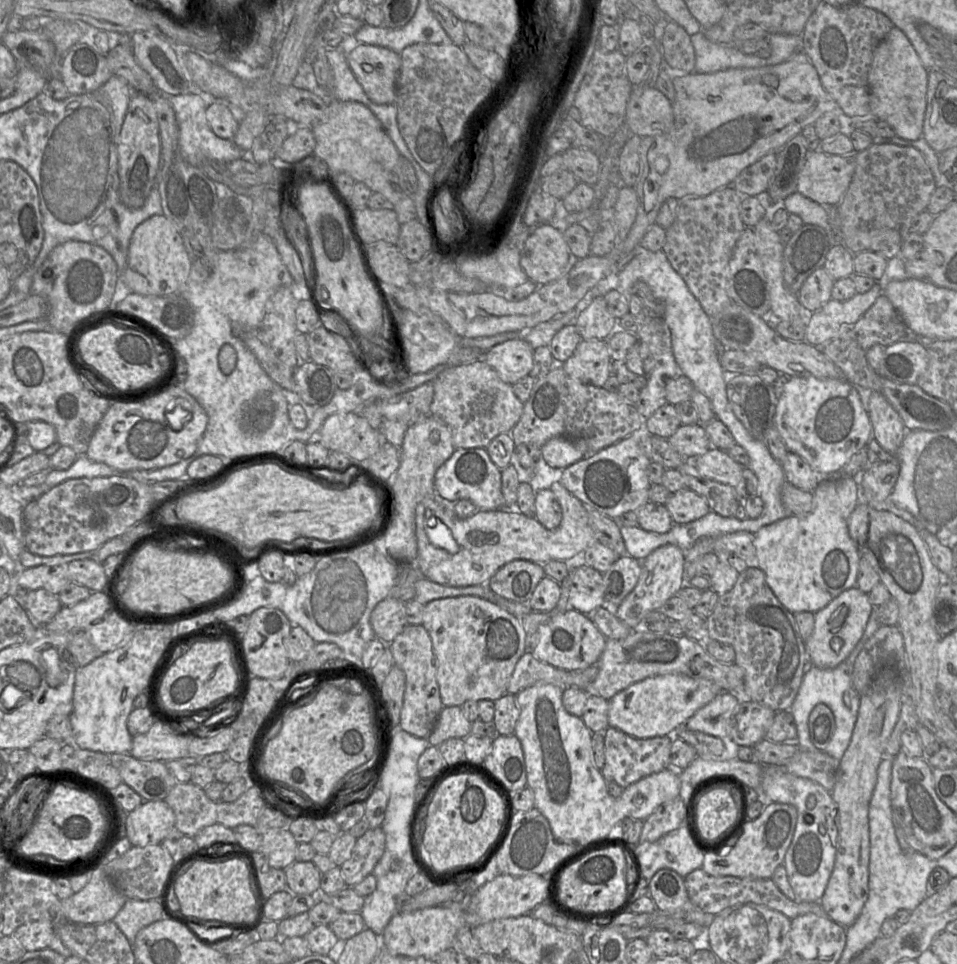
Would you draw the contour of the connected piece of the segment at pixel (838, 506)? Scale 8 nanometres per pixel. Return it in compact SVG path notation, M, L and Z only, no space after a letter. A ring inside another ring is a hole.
M836 475L832 478L824 478L813 492L813 508L806 514L801 516L787 515L785 518L776 521L770 525L763 526L755 533L754 545L756 549L756 556L758 561L758 568L762 570L765 575L765 580L780 603L791 613L811 612L816 613L825 606L827 606L834 598L842 592L856 587L857 574L859 568L859 560L861 558L856 543L851 538L847 521L855 507L860 502L860 485L859 477L850 477L844 475Z

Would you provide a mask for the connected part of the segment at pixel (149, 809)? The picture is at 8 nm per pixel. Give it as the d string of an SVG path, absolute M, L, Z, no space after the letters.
M144 800L124 817L125 835L133 846L161 844L175 827L175 814L165 800Z

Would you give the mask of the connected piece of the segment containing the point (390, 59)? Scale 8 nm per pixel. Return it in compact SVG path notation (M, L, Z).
M358 43L346 53L350 69L375 104L395 104L401 55L389 48Z

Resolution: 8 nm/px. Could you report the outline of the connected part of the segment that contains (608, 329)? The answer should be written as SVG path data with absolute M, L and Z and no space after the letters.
M597 296L579 313L575 325L582 339L607 339L617 329L617 319L609 312L604 296Z

